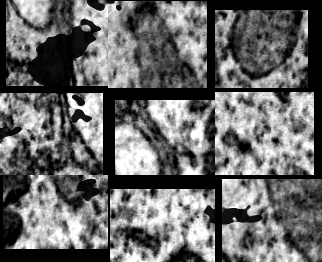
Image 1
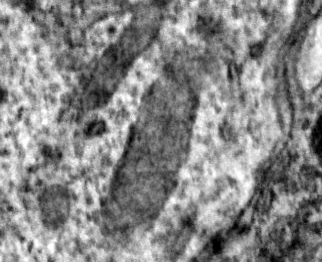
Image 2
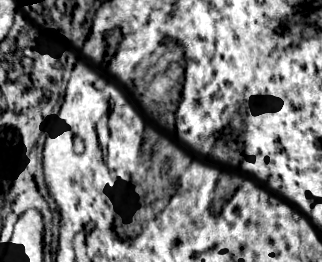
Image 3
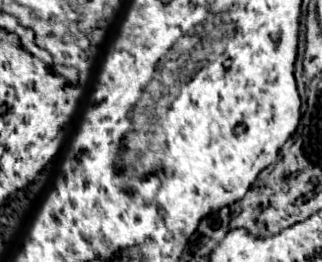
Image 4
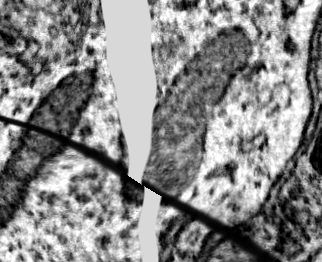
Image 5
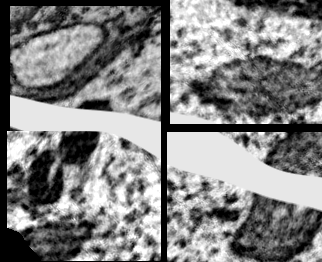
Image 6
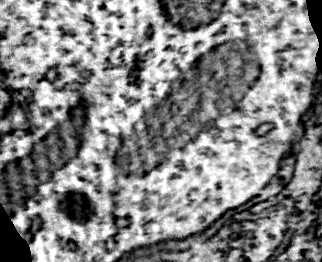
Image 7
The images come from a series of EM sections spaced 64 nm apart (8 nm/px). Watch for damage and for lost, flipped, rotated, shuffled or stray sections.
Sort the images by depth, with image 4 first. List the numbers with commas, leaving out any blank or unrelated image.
4, 5, 3, 2, 7, 1, 6

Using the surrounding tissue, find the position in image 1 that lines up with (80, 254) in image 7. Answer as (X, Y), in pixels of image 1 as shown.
(181, 113)

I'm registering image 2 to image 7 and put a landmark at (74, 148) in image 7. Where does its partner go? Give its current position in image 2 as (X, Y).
(149, 39)

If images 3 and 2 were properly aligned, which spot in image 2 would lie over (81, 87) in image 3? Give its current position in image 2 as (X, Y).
(244, 182)

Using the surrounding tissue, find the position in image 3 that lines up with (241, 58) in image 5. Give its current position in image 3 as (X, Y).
(113, 220)

